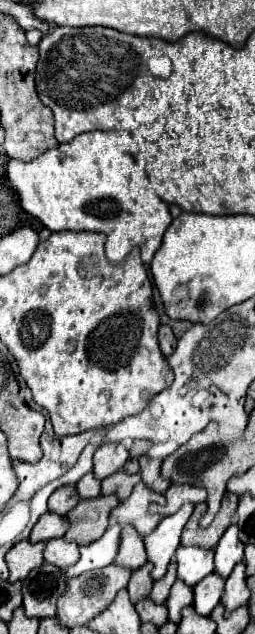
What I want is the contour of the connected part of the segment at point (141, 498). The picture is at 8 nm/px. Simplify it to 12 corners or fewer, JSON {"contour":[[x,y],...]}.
{"contour":[[142,481],[112,513],[120,525],[136,525],[146,537],[160,523],[148,513],[164,495],[150,491]]}

